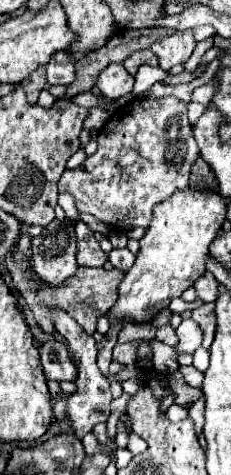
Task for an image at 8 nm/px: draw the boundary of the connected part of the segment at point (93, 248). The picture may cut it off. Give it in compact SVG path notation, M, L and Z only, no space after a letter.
M77 222L75 226L77 234L77 264L79 266L93 266L99 268L105 264L105 252L99 248L97 238L89 230L85 222Z

